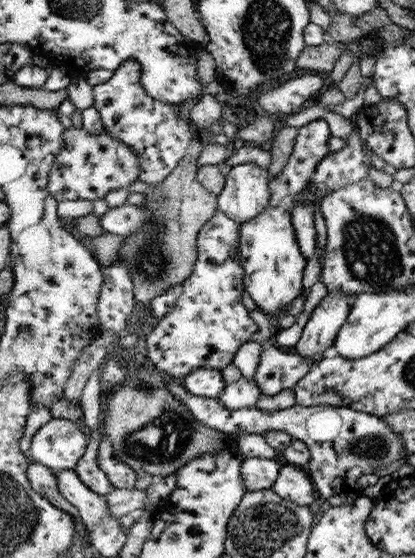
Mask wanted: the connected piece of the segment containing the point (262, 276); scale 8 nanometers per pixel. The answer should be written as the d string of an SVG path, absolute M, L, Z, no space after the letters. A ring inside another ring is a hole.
M323 118L316 119L299 128L294 150L288 164L278 176L270 177L269 196L262 214L239 224L242 266L245 267L246 292L264 314L275 314L290 304L302 291L302 272L306 268L306 258L300 254L296 244L297 232L292 226L293 211L302 191L314 182L319 162L330 155L328 140L330 130Z

